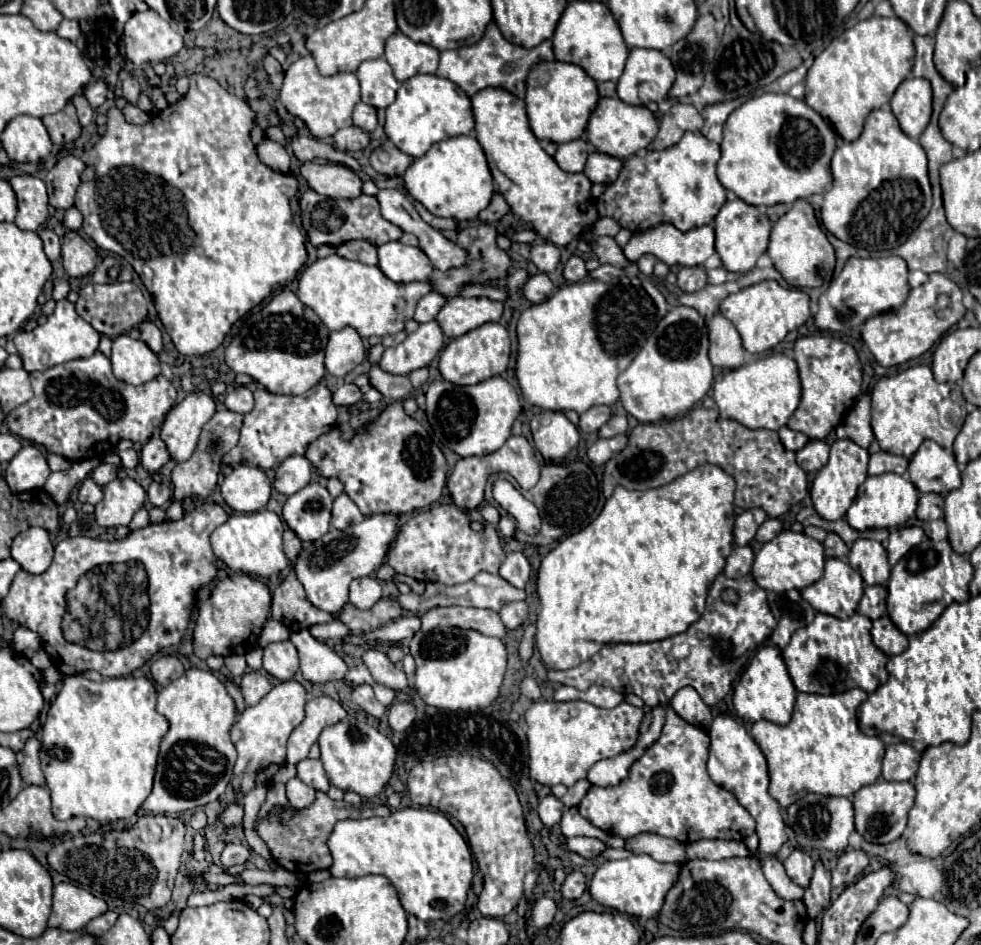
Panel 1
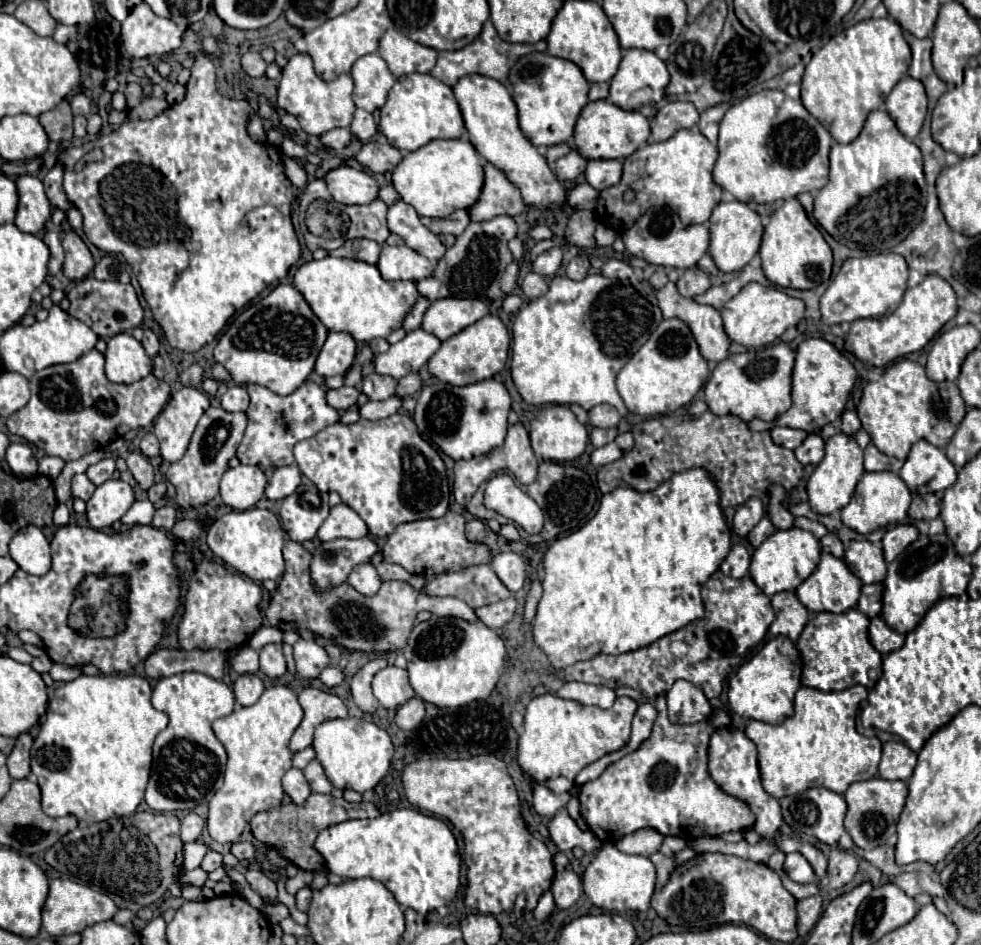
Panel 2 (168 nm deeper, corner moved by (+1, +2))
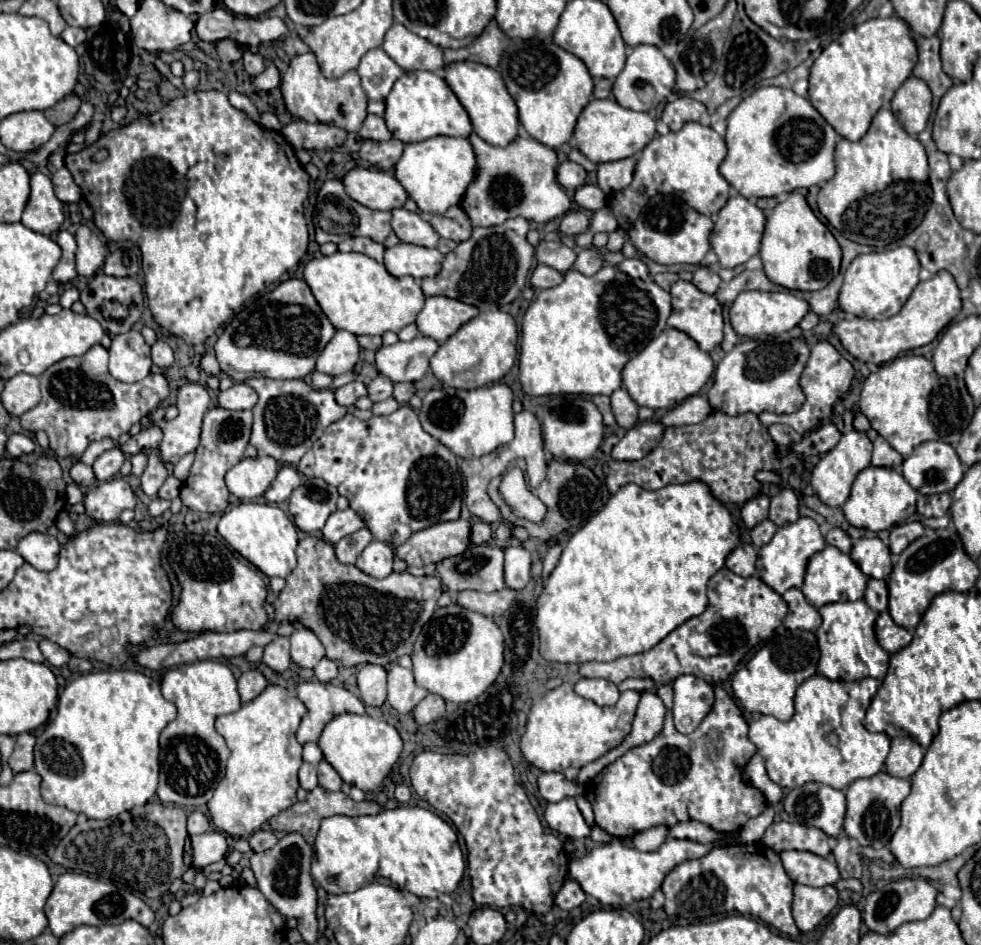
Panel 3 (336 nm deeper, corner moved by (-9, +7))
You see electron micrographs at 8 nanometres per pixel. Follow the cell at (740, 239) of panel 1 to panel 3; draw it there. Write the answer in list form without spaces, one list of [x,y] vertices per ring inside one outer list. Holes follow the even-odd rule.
[[[736,195],[736,197],[728,199],[728,203],[718,213],[718,219],[716,219],[716,225],[714,225],[714,231],[712,231],[712,239],[710,239],[712,249],[720,259],[720,265],[728,267],[728,269],[734,269],[736,265],[742,265],[750,257],[758,255],[764,225],[766,225],[766,217],[764,217],[760,207],[752,205],[742,195]]]

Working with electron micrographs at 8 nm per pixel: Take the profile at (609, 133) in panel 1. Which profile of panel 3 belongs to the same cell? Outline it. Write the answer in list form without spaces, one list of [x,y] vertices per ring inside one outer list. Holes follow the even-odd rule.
[[[592,99],[578,117],[574,139],[576,147],[592,161],[606,163],[638,155],[656,137],[656,121],[648,113],[636,113],[618,105],[614,99]]]

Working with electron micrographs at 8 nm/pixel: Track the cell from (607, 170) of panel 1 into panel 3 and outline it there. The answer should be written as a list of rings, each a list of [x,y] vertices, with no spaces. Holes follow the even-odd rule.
[[[626,157],[620,161],[610,161],[610,163],[600,163],[596,173],[598,173],[598,187],[604,193],[614,193],[630,185],[632,173],[636,167],[634,157]]]

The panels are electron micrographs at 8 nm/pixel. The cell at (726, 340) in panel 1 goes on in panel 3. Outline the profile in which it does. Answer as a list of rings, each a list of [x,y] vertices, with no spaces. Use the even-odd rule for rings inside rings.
[[[676,281],[670,289],[670,295],[672,295],[672,315],[668,317],[668,325],[696,339],[702,351],[712,351],[714,347],[718,347],[724,339],[722,305],[712,295],[698,291],[690,281]]]

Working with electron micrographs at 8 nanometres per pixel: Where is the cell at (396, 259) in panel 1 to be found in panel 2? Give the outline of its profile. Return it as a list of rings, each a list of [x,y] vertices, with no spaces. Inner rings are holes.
[[[398,244],[398,246],[382,246],[378,270],[384,280],[412,280],[418,282],[422,278],[432,276],[436,262],[424,258],[422,254],[414,252],[412,248]]]

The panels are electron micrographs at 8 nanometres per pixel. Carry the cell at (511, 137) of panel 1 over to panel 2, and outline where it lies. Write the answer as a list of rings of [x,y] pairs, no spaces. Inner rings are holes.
[[[462,76],[462,80],[458,80],[458,84],[454,84],[452,88],[458,106],[462,108],[468,140],[482,158],[506,172],[506,176],[520,188],[522,198],[528,206],[544,208],[566,198],[564,182],[554,176],[546,158],[520,132],[516,106],[504,84],[500,84],[498,80],[490,80],[488,76]]]

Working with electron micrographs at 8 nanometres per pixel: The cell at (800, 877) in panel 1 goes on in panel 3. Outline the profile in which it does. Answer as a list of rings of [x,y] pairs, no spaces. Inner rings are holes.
[[[782,851],[780,857],[786,873],[794,883],[824,887],[824,885],[834,885],[840,879],[834,861],[826,861],[824,857],[814,855],[810,851]]]

